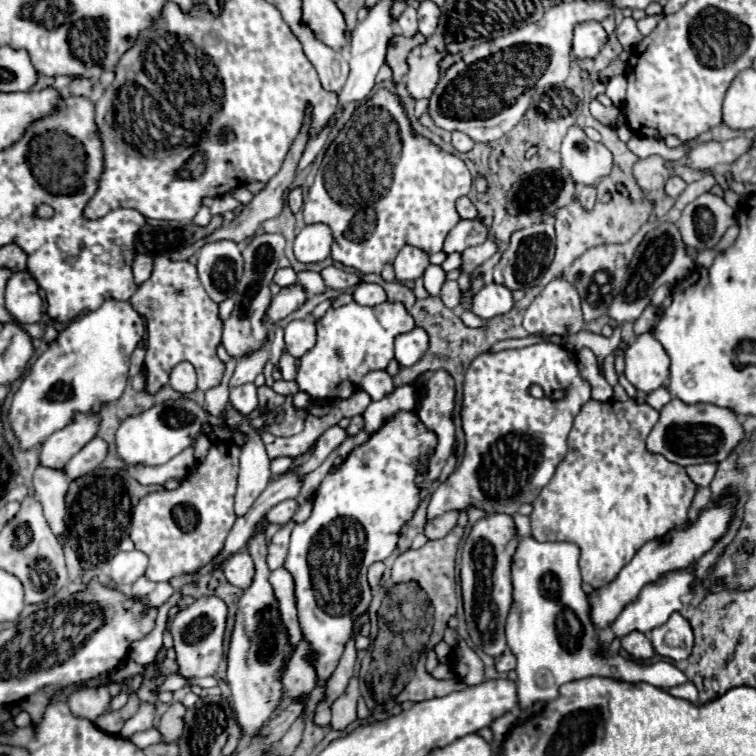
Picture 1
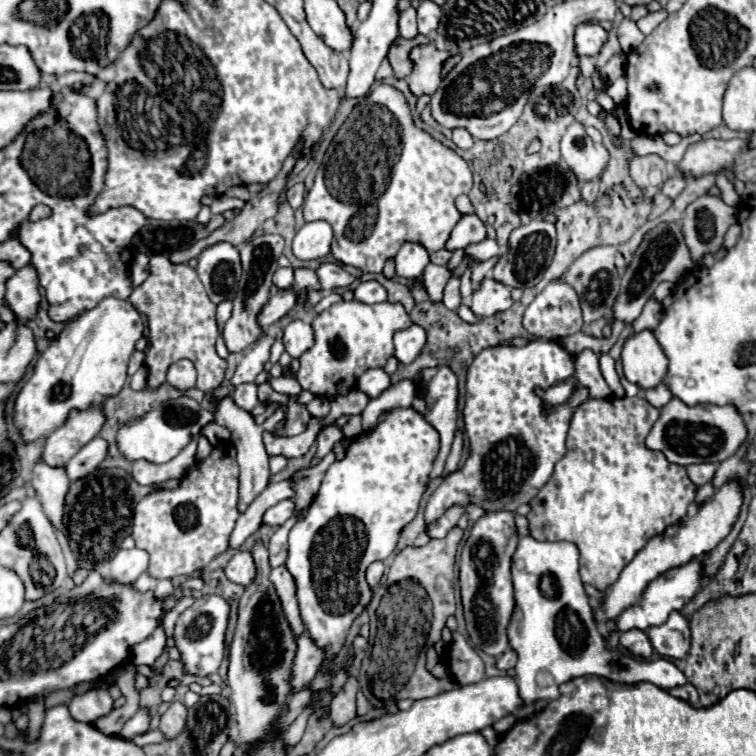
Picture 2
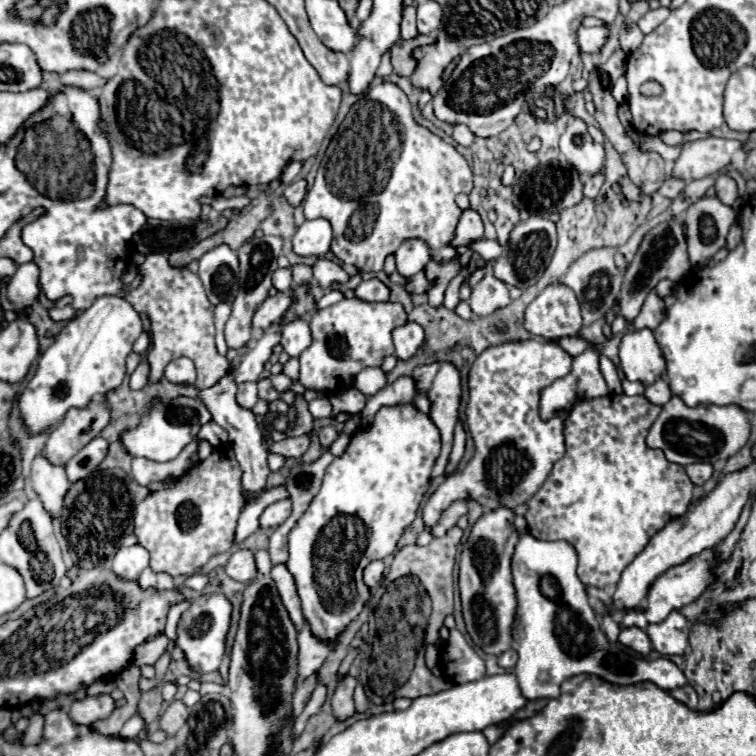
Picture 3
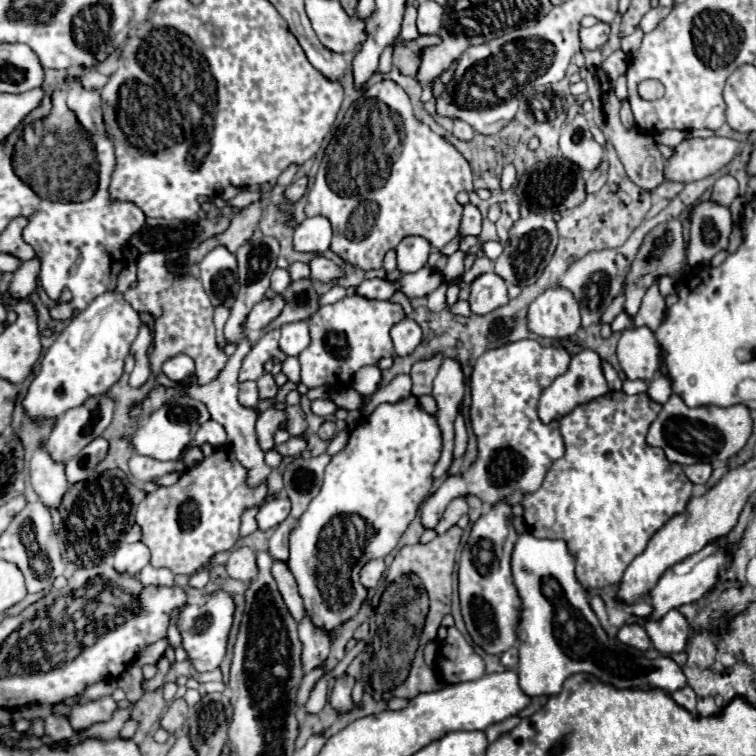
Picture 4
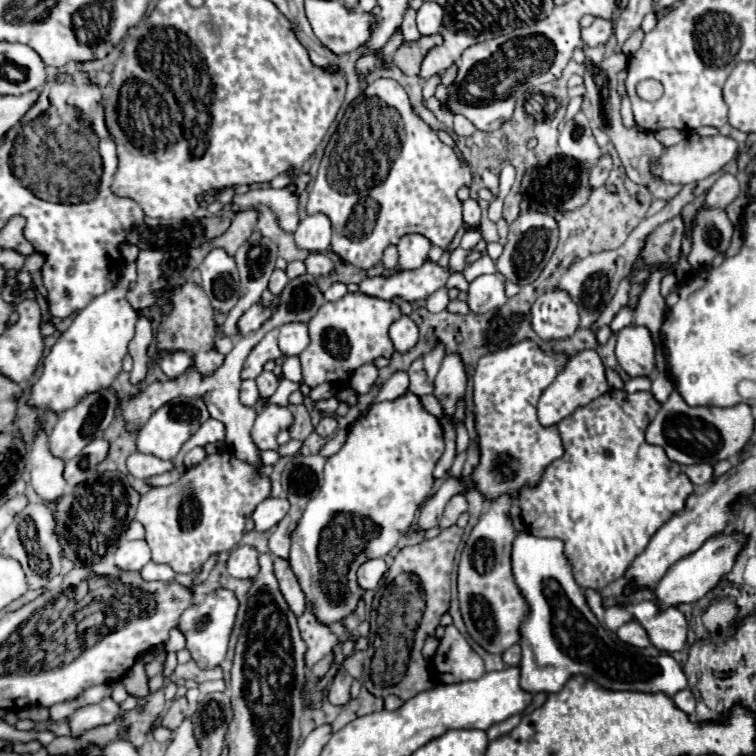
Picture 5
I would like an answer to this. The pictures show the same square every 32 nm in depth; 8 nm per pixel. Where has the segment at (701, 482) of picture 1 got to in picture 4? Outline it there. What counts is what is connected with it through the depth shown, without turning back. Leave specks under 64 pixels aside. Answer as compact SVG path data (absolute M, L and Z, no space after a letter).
M697 462L692 464L692 466L684 466L684 472L694 484L706 484L706 480L712 474L712 466L708 462Z

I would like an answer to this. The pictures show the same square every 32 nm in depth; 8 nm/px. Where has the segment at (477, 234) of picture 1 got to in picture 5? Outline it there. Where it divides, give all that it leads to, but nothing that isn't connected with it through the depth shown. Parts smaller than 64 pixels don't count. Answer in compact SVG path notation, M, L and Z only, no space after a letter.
M468 198L464 202L464 228L466 230L478 230L480 226L480 206Z

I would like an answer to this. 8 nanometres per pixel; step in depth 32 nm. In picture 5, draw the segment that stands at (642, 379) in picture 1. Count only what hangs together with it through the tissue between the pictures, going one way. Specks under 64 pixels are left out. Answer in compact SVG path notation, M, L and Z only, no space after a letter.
M626 326L618 332L616 358L630 376L650 376L656 370L656 344L648 328Z

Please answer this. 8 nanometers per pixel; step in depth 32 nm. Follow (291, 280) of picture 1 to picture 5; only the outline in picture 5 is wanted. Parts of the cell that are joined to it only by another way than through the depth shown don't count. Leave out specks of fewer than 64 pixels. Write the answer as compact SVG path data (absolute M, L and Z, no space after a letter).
M274 270L272 276L270 276L270 286L268 286L268 290L272 290L272 294L278 296L278 294L284 290L286 284L288 284L288 274L286 274L286 270Z

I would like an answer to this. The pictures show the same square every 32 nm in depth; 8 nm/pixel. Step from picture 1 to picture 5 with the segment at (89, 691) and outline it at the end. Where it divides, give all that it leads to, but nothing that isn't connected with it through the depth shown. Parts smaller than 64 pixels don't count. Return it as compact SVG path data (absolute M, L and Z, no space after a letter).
M104 698L96 704L74 710L74 714L70 718L70 730L74 736L80 736L82 732L86 732L98 724L112 722L116 718L116 714L120 714L120 706L112 698Z

